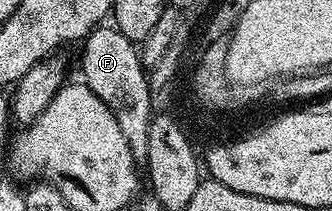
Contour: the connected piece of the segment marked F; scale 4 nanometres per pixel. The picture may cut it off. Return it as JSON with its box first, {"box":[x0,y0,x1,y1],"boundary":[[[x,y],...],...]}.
{"box":[81,25,153,166],"boundary":[[[100,25],[82,40],[81,47],[83,47],[82,82],[86,83],[93,93],[97,93],[97,97],[101,97],[105,105],[109,105],[113,117],[117,117],[117,125],[121,125],[121,133],[125,133],[125,141],[129,141],[129,149],[136,166],[146,166],[149,125],[153,118],[153,110],[150,103],[148,72],[143,66],[136,44],[123,36],[118,27]]]}

